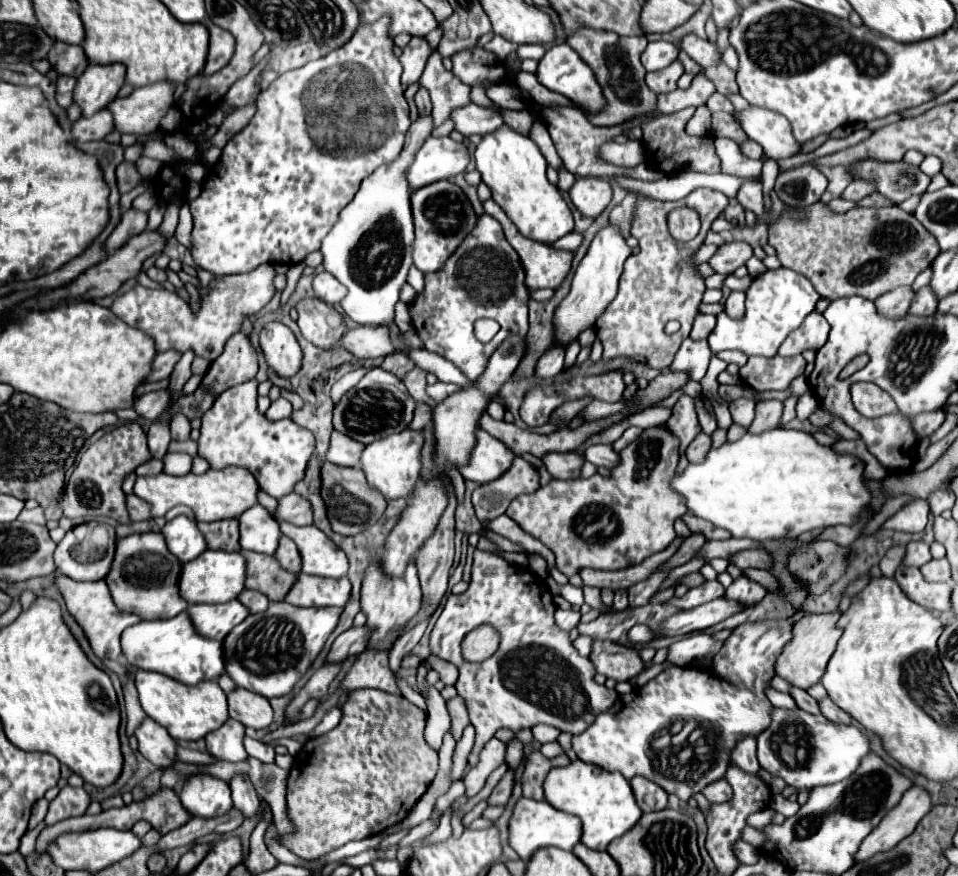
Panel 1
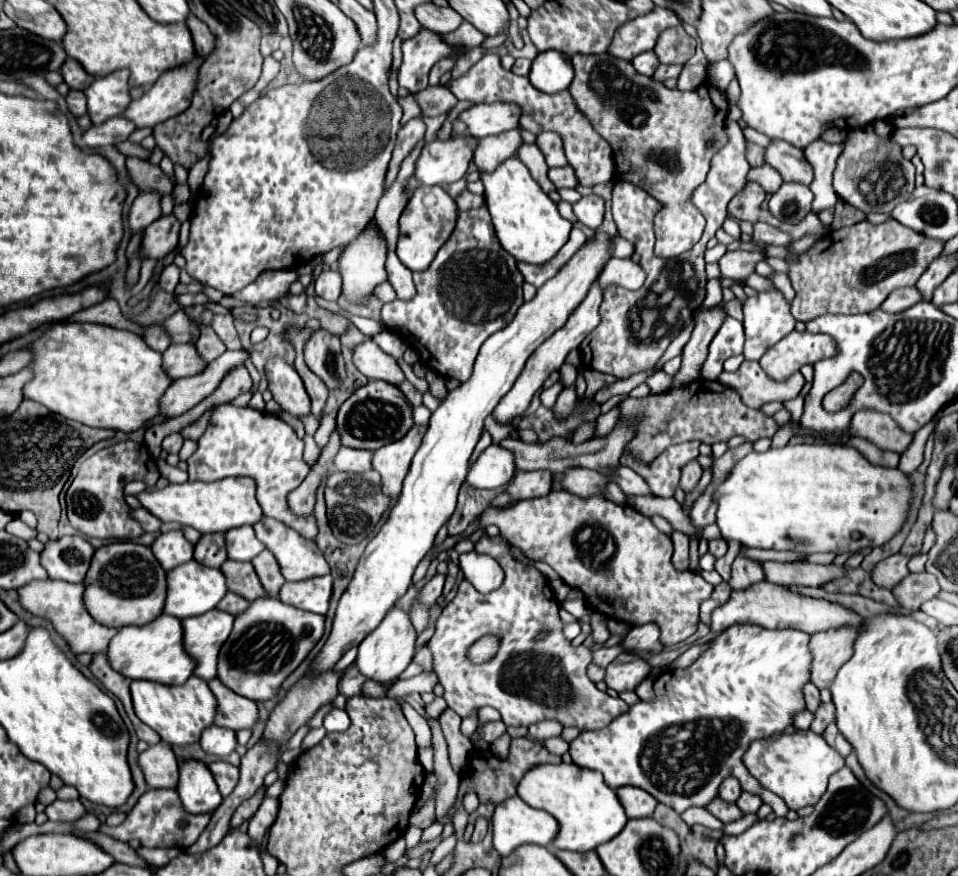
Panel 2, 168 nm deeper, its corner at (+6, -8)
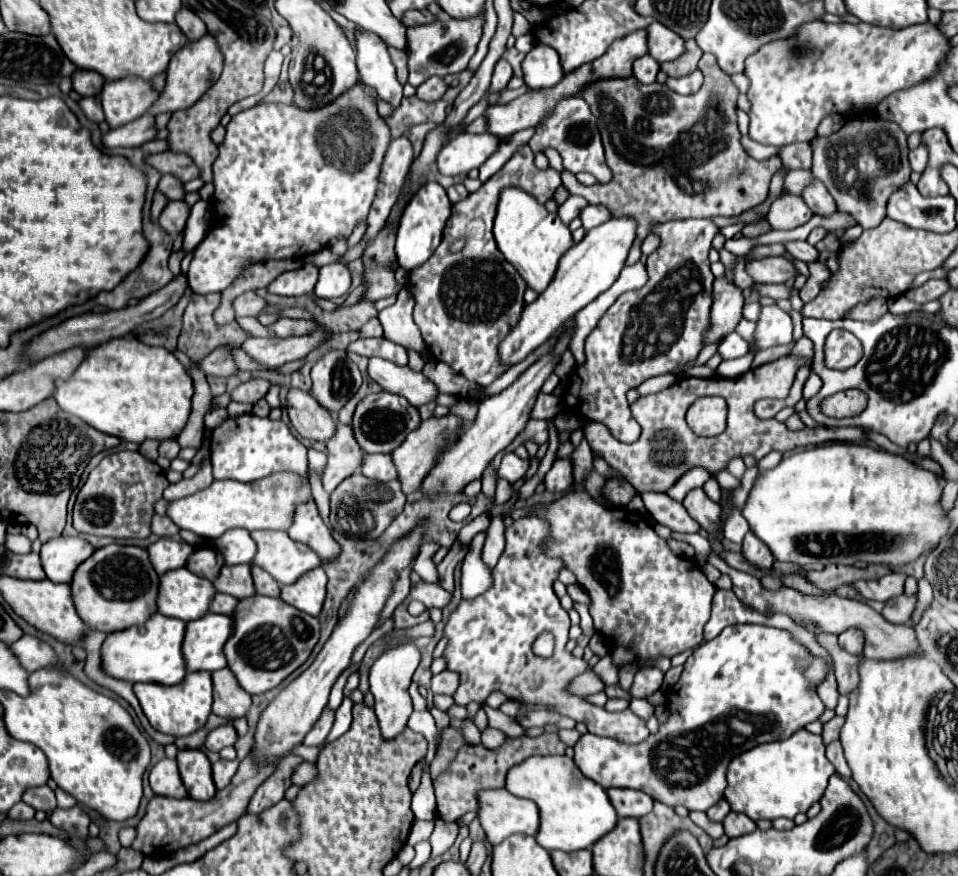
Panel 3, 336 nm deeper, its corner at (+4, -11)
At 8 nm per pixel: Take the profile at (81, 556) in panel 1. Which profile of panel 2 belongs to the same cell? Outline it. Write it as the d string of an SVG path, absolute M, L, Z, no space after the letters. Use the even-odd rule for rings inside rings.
M62 536L46 542L40 556L50 578L80 584L86 578L94 552L84 536Z

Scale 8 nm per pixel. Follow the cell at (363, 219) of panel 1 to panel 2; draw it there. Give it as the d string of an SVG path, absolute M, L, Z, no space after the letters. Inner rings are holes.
M370 220L370 224L364 228L364 232L360 236L356 236L356 240L352 240L348 246L342 248L340 258L338 258L338 272L342 276L342 294L350 304L366 306L368 300L374 296L374 288L388 280L386 258L388 258L386 236L378 228L378 224L374 220Z

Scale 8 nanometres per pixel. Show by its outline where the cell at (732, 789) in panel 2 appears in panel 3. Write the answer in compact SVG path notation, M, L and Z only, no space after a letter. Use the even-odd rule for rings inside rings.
M726 799L718 801L714 807L710 807L710 809L706 811L708 819L710 819L710 821L716 821L716 823L722 823L722 821L724 821L724 817L726 817L728 813L730 813L730 805L728 805L728 801L726 801Z

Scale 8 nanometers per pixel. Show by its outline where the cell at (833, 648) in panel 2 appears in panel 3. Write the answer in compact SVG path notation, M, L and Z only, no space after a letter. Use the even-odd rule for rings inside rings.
M844 631L838 635L838 643L842 649L846 649L852 655L860 655L862 653L862 631Z

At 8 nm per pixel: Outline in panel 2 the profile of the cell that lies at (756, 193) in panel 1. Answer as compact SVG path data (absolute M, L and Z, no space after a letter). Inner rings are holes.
M756 222L754 224L754 234L752 238L756 242L764 242L764 244L778 244L778 246L786 246L790 242L790 236L780 232L778 228L770 226L770 224L764 224L764 222Z

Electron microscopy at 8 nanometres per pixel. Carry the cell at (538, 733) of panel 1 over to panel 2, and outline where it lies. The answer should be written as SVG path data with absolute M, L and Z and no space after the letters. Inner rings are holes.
M542 720L542 722L532 724L532 726L528 728L528 736L534 738L534 740L538 740L538 742L544 742L544 740L548 740L548 738L560 736L560 732L562 732L562 726L560 726L560 722L556 722L556 720Z

